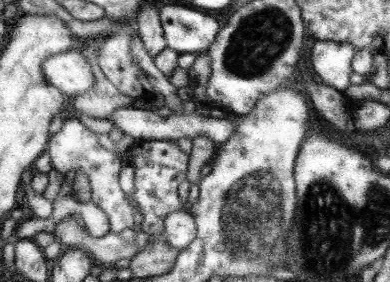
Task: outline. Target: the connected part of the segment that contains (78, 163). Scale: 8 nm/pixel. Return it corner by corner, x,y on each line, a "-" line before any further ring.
70,113
62,122
60,129
48,139
48,155
51,169
65,175
70,169
77,173
84,173
90,183
90,200
108,218
108,231
119,233
124,228
135,228
132,208
119,188
118,174
120,171
120,158
117,154
105,150
98,144
95,133
89,131
78,121
77,115

